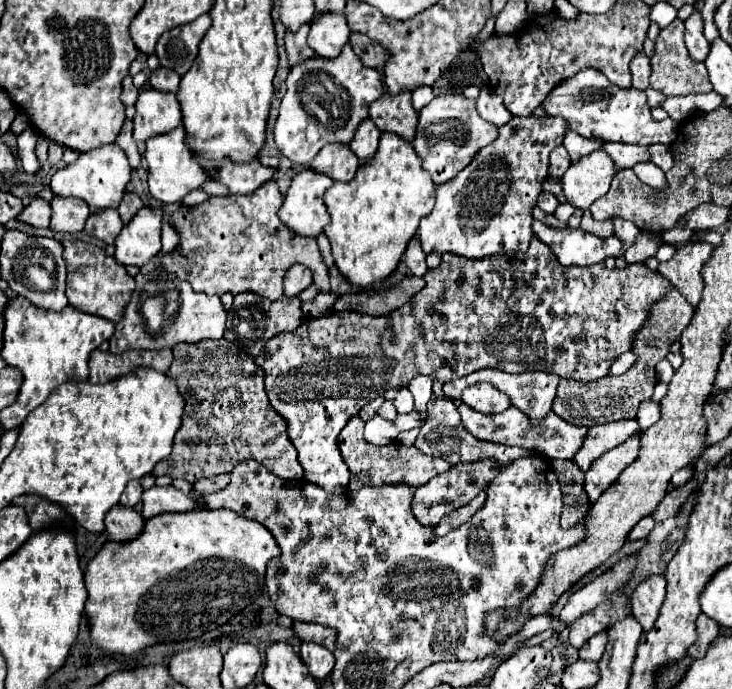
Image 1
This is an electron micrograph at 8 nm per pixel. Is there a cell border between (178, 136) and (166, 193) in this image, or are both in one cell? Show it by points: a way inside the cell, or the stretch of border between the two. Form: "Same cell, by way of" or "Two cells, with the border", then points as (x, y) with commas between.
Same cell, by way of (172, 166)

